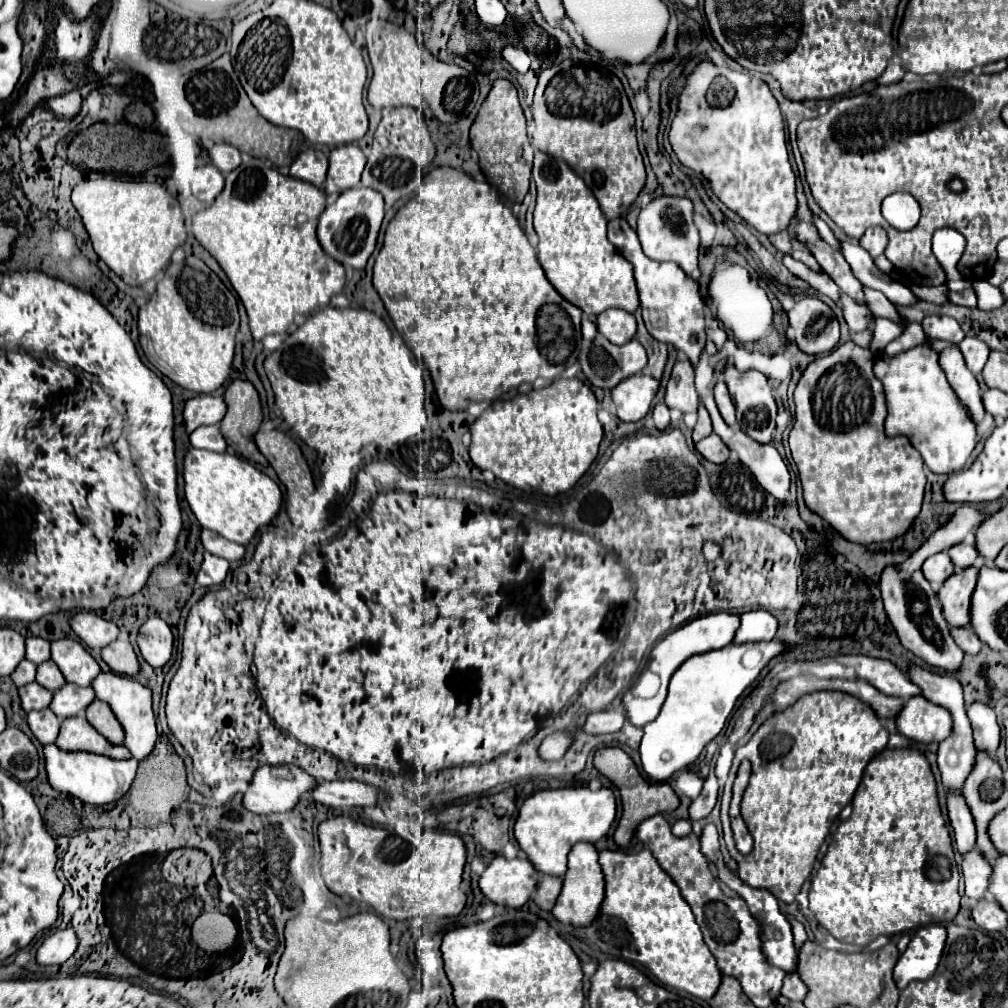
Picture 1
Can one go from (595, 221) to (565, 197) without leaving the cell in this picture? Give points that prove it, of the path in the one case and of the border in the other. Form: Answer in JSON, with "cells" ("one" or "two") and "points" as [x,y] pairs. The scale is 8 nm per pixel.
{"cells":"one","points":[[593,204],[569,203]]}

